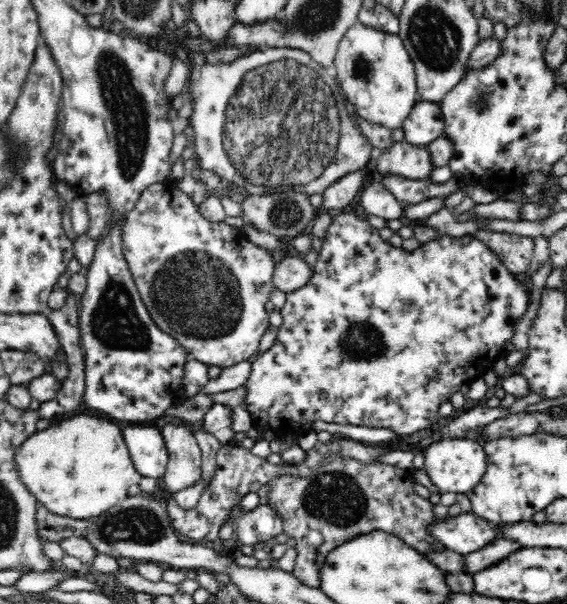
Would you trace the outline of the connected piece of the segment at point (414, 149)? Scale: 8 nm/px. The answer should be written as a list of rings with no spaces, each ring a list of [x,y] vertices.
[[[405,139],[374,157],[377,159],[376,167],[382,175],[395,173],[408,178],[429,178],[434,169],[429,148],[411,144]]]

